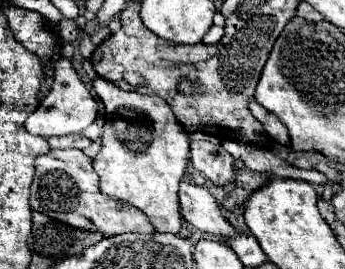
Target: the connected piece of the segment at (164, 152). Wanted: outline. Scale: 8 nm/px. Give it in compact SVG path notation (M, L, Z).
M94 78L94 90L100 96L100 100L106 106L106 124L104 124L104 134L102 134L102 150L94 158L94 170L100 176L100 192L104 196L116 198L120 204L128 204L144 212L154 226L156 232L172 232L178 234L182 230L182 214L180 214L180 202L178 202L178 184L186 172L188 160L186 156L190 154L188 146L188 132L178 126L170 106L162 98L148 98L140 96L138 106L138 116L130 120L130 108L134 106L134 98L130 98L130 92L126 94L124 90L118 90L112 82L106 82L102 78Z

